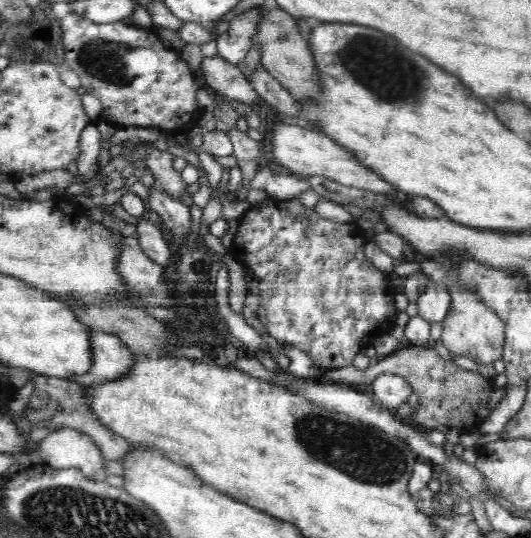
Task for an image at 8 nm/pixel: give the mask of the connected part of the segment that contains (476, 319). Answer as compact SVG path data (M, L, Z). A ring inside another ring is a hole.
M420 261L419 272L429 276L429 279L440 282L450 293L449 311L442 321L440 339L443 345L454 355L463 355L473 359L478 364L493 363L502 359L504 352L506 329L501 318L481 301L477 295L465 290L465 286L457 286L453 281L453 268L433 261Z

